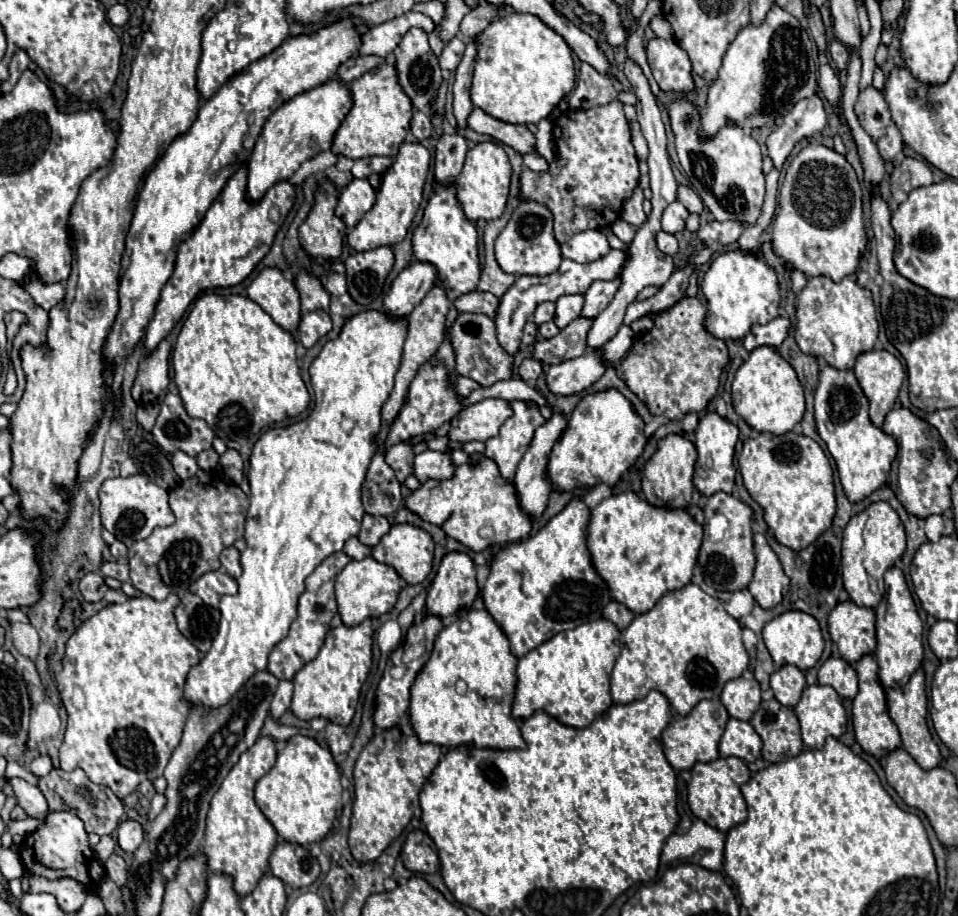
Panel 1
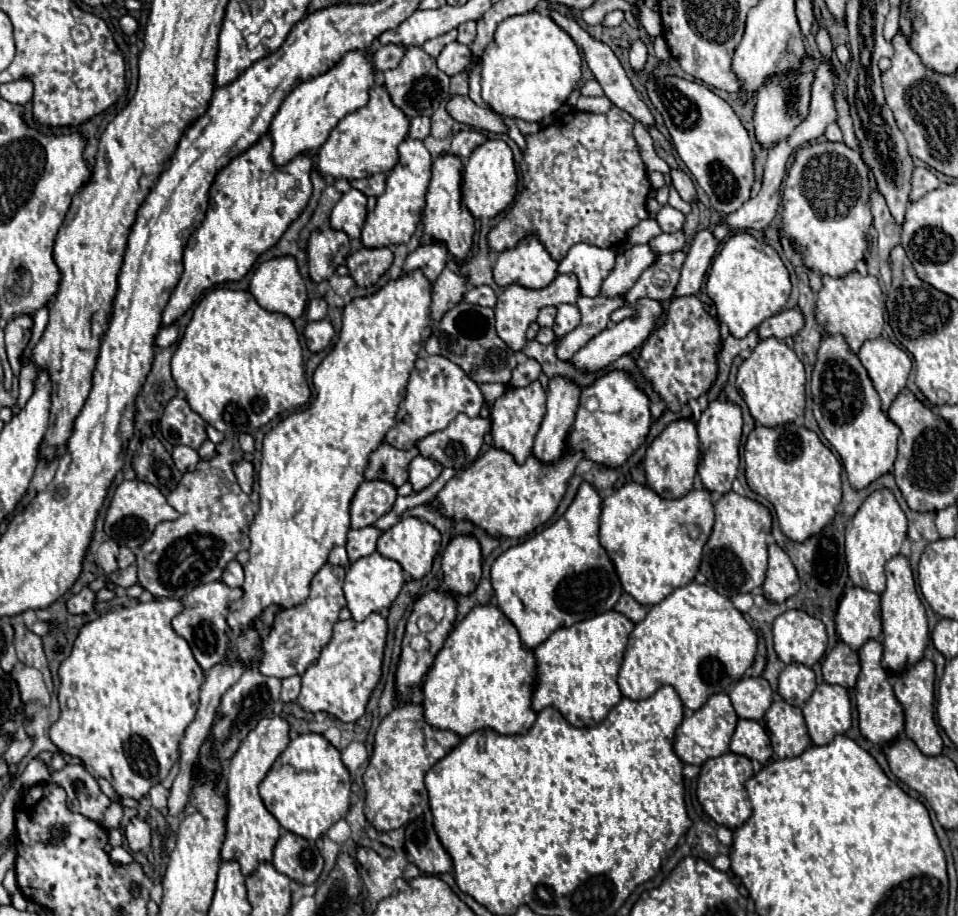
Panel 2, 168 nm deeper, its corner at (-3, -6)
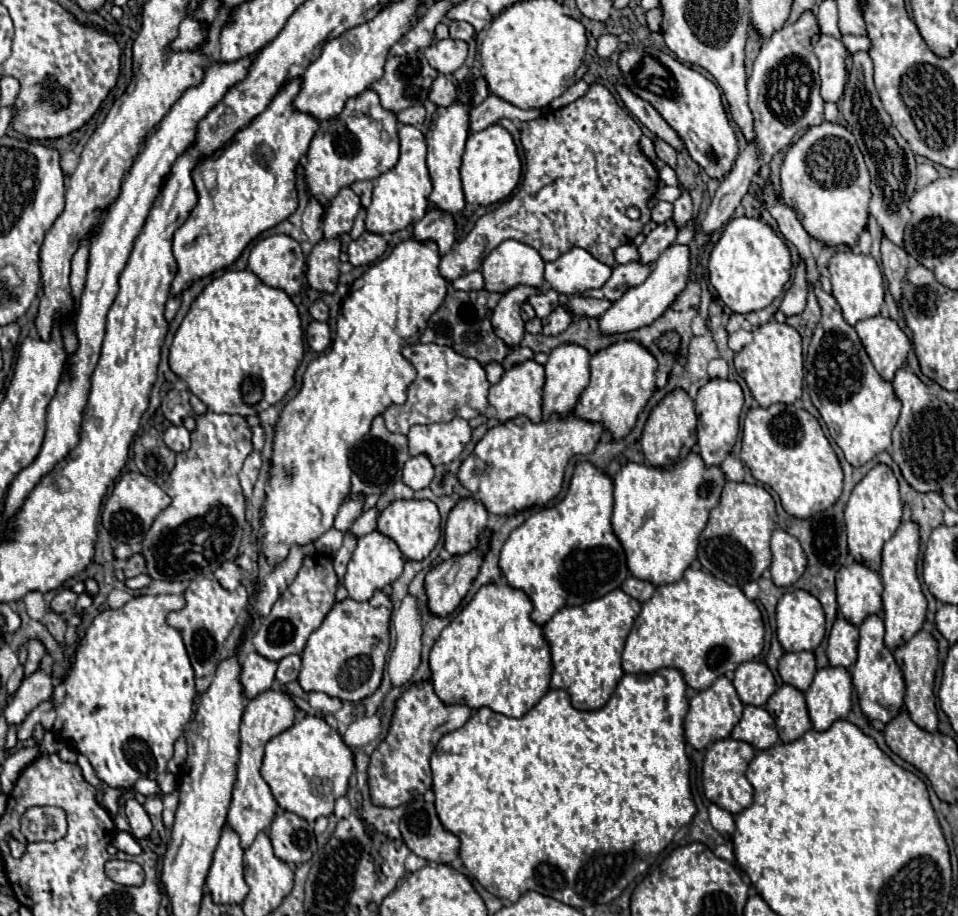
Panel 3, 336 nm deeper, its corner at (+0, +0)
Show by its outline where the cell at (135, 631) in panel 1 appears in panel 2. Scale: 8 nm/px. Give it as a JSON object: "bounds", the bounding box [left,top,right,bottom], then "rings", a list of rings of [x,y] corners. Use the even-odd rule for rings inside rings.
{"bounds":[50,599,204,799],"rings":[[[156,599],[156,601],[150,601],[150,603],[136,603],[132,607],[122,607],[118,611],[110,611],[106,613],[104,617],[98,617],[90,623],[86,623],[80,633],[78,633],[78,639],[72,647],[72,653],[68,659],[62,661],[60,665],[60,691],[58,691],[58,701],[60,701],[60,717],[58,721],[50,727],[50,739],[56,743],[56,747],[62,751],[62,753],[68,753],[68,755],[74,755],[74,757],[80,757],[86,765],[86,771],[92,775],[92,777],[104,777],[118,795],[122,797],[132,797],[132,799],[142,799],[150,787],[152,787],[152,767],[154,767],[154,785],[164,781],[170,767],[178,761],[178,745],[180,745],[180,739],[184,737],[184,731],[186,727],[192,723],[194,715],[196,715],[196,709],[198,709],[198,701],[200,701],[200,685],[204,683],[204,671],[198,667],[188,643],[178,637],[170,625],[172,617],[178,615],[182,611],[182,603],[176,601],[176,599]]]}

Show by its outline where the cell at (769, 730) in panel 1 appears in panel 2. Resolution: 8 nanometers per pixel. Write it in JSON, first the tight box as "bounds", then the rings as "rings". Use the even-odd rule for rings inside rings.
{"bounds":[764,699,812,759],"rings":[[[784,699],[774,701],[764,715],[764,723],[770,731],[772,749],[778,759],[796,757],[812,745],[802,709],[788,705]]]}

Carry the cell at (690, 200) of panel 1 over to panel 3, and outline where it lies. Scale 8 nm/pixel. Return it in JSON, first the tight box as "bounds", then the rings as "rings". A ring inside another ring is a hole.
{"bounds":[655,139,677,169],"rings":[[[657,139],[657,141],[655,141],[655,151],[657,151],[657,157],[659,157],[665,165],[669,165],[671,169],[677,169],[677,151],[675,151],[669,143]]]}

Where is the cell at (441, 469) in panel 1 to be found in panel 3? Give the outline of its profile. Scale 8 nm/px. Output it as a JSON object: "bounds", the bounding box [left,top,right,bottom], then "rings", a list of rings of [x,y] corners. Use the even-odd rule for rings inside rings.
{"bounds":[403,455,435,489],"rings":[[[417,455],[411,457],[405,463],[403,469],[403,483],[409,485],[411,489],[425,489],[435,477],[435,467],[431,465],[431,461],[427,461],[427,457]]]}

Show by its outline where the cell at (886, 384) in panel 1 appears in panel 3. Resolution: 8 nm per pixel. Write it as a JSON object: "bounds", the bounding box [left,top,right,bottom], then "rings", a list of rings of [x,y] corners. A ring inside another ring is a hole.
{"bounds":[855,315,911,381],"rings":[[[879,315],[859,321],[855,325],[855,331],[877,373],[885,381],[893,381],[893,375],[905,365],[907,353],[911,349],[907,335],[895,321]]]}

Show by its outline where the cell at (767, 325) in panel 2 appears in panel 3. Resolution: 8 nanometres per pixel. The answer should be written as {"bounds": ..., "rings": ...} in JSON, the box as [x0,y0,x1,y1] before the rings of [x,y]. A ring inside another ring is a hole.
{"bounds":[779,263,807,317],"rings":[[[799,263],[797,271],[795,271],[795,279],[793,285],[789,287],[789,291],[783,295],[783,301],[779,305],[779,313],[783,313],[785,317],[793,317],[799,315],[805,309],[805,299],[807,299],[807,283],[805,283],[805,267],[803,263]]]}

